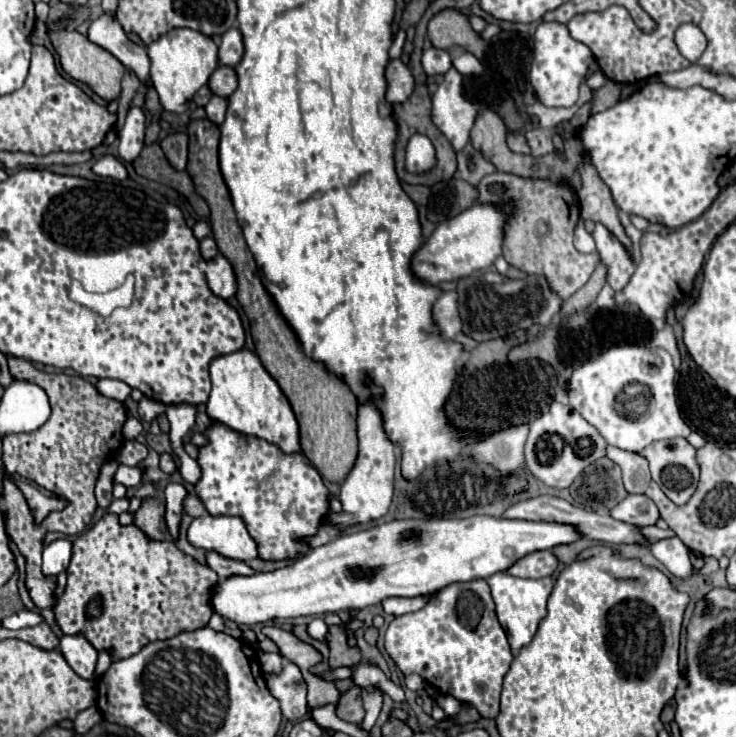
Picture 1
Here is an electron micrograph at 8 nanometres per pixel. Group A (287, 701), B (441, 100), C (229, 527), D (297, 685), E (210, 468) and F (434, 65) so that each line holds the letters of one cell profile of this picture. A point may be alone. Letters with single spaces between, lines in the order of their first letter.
A D
B
C
E
F

